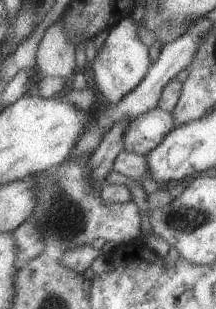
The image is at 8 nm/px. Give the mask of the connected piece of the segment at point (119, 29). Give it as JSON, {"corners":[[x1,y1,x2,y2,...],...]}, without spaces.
{"corners":[[132,17,122,18,113,28,110,29,102,49,92,62,94,71,94,88,102,93,106,101,116,103,126,94,129,94,146,77,152,61,148,56,149,47,140,40,138,36,138,24]]}

